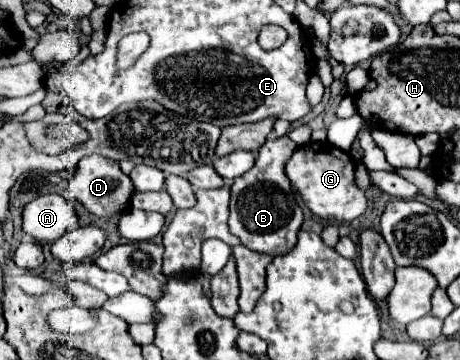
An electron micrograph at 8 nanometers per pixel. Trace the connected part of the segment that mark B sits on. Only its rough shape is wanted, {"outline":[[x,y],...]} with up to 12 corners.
{"outline":[[265,141],[231,185],[229,229],[251,251],[285,255],[303,211],[285,163]]}

